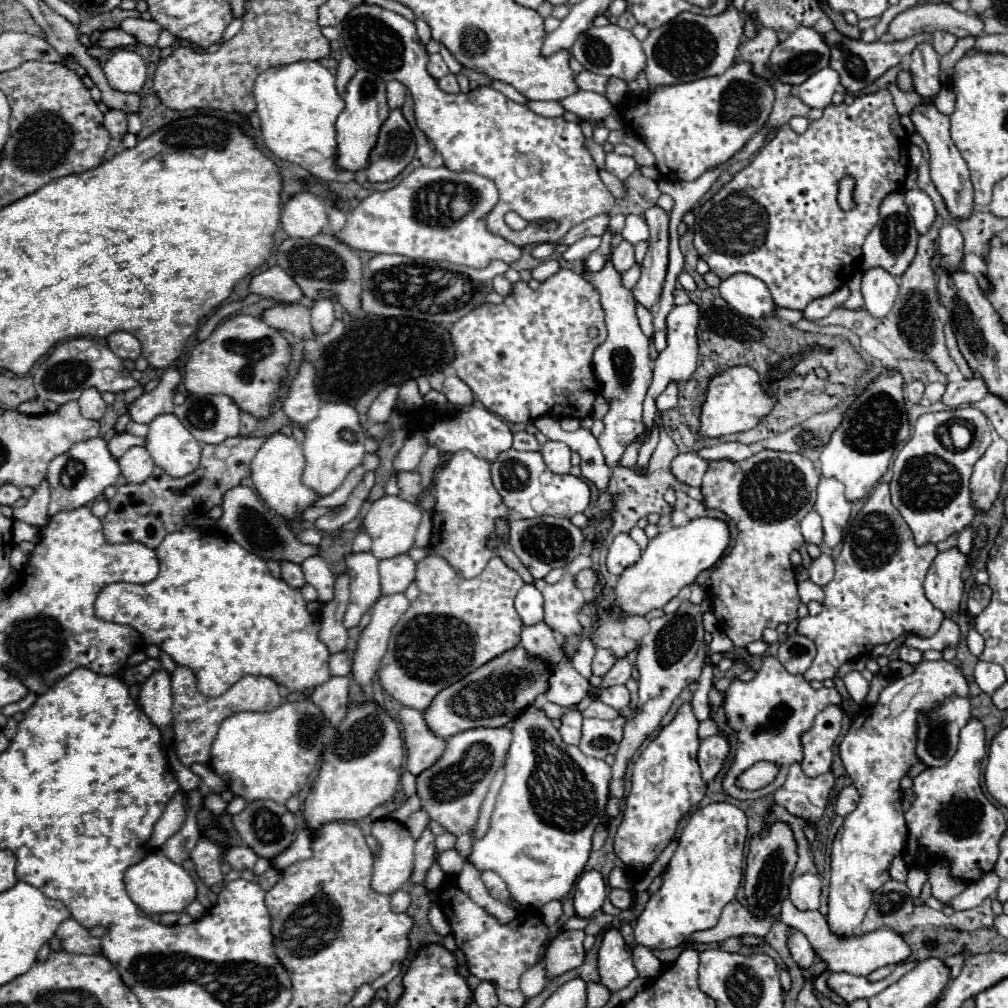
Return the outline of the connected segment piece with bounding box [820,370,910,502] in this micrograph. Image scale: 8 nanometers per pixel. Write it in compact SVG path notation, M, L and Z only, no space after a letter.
M886 370L876 376L862 394L844 412L844 418L830 436L830 442L820 454L822 476L836 478L846 486L846 498L856 502L878 484L888 470L890 458L898 442L906 442L910 436L908 412L904 404L904 378L898 370Z

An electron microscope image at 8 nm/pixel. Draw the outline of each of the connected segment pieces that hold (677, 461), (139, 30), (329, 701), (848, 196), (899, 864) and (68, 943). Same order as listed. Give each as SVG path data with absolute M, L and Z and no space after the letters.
M696 452L680 454L672 460L672 472L676 474L676 478L680 482L684 482L688 486L700 486L706 470L708 470L708 460L704 460Z
M128 18L128 20L124 20L120 24L120 28L124 32L132 34L138 42L142 42L146 46L154 46L156 40L158 40L158 36L160 36L160 32L162 32L162 26L158 22L154 22L154 20L142 20L142 18L138 18L138 20Z
M334 676L322 686L318 686L310 696L310 700L324 712L332 726L338 726L348 710L348 678Z
M845 176L839 182L838 200L840 200L840 206L843 210L848 211L854 208L854 186L854 179L849 176Z
M902 854L894 858L894 862L892 862L892 866L890 866L890 876L892 876L892 880L896 880L896 882L906 882L906 876L908 876L908 868L904 866Z
M66 918L58 926L56 936L62 942L62 948L70 954L100 954L100 938L92 938L74 918Z

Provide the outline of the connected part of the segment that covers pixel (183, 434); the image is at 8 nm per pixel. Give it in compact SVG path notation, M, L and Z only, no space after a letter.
M162 414L150 422L146 450L156 466L172 478L192 474L200 464L202 444L180 424L174 414Z

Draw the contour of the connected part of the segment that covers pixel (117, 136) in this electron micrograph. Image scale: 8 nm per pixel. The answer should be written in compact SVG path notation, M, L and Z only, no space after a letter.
M108 110L104 114L104 126L112 136L112 142L104 154L104 160L110 160L122 150L122 138L126 134L126 114L122 110Z

